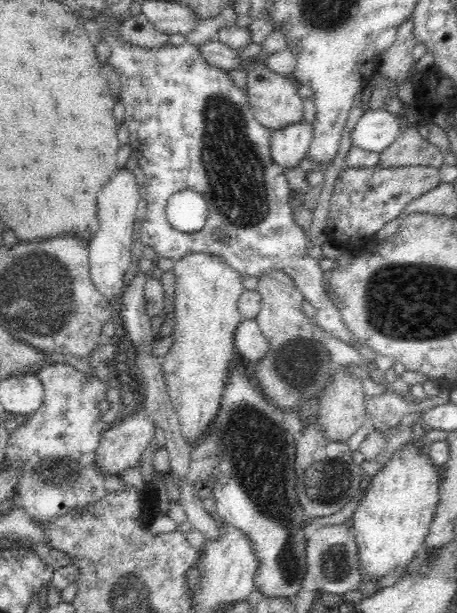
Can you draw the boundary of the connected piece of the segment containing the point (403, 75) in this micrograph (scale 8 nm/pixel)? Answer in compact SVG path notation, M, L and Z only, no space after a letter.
M408 18L397 27L396 40L391 47L379 54L378 71L389 78L397 81L398 97L402 102L410 102L414 98L416 82L408 82L407 76L414 65L412 51L418 41L414 37L412 29L413 18Z

